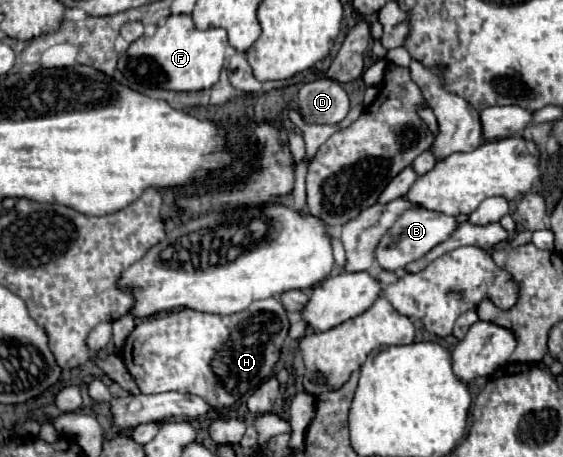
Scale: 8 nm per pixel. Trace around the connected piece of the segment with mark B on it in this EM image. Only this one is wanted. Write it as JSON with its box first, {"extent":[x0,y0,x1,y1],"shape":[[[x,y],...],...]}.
{"extent":[377,209,457,271],"shape":[[[429,209],[405,211],[395,221],[391,231],[381,239],[381,243],[377,247],[377,261],[387,271],[403,269],[407,263],[421,259],[429,249],[433,249],[443,239],[447,239],[447,235],[451,235],[451,231],[455,231],[455,227],[457,227],[455,217],[449,217],[449,215],[443,215],[443,213],[437,213],[437,211],[429,211]]]}

